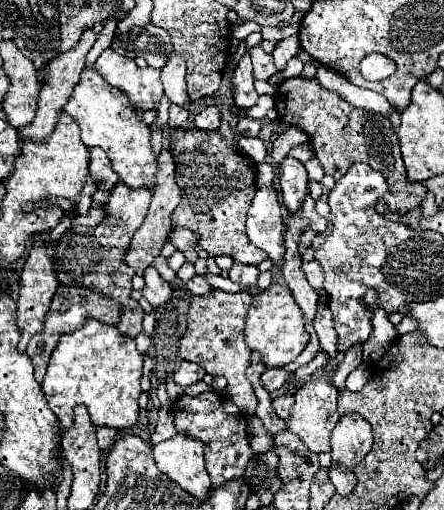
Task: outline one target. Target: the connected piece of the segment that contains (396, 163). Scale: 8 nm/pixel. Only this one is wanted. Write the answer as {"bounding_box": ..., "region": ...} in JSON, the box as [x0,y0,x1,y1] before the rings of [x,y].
{"bounding_box":[274,77,428,213],"region":[[[316,77],[284,79],[278,85],[274,97],[276,97],[276,111],[280,125],[282,127],[294,125],[308,135],[308,141],[314,149],[314,157],[320,161],[326,175],[340,179],[354,163],[366,163],[384,175],[384,179],[388,181],[388,191],[374,205],[378,213],[386,213],[386,211],[404,213],[422,203],[422,197],[426,195],[428,189],[424,183],[408,181],[404,171],[404,161],[400,153],[396,153],[398,135],[388,117],[350,105],[336,91],[328,91],[320,87],[320,81]]]}

